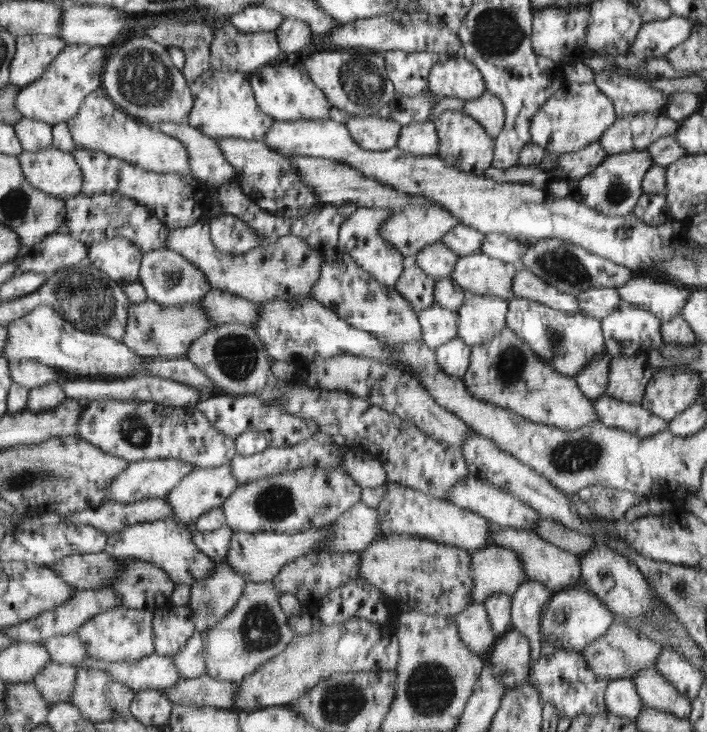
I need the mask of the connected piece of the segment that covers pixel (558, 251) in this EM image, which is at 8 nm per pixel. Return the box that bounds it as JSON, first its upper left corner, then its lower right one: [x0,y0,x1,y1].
[520,238,636,295]

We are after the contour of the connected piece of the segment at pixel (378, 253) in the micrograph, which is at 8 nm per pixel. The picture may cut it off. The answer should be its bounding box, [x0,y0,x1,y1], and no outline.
[337,207,408,286]

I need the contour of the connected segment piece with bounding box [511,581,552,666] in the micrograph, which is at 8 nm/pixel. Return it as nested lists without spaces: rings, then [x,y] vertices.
[[[525,581],[512,596],[512,627],[524,634],[530,646],[530,666],[540,658],[540,619],[552,592],[540,582]]]

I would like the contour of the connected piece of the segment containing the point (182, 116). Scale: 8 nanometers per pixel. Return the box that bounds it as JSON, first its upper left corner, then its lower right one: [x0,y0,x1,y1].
[102,37,193,125]

